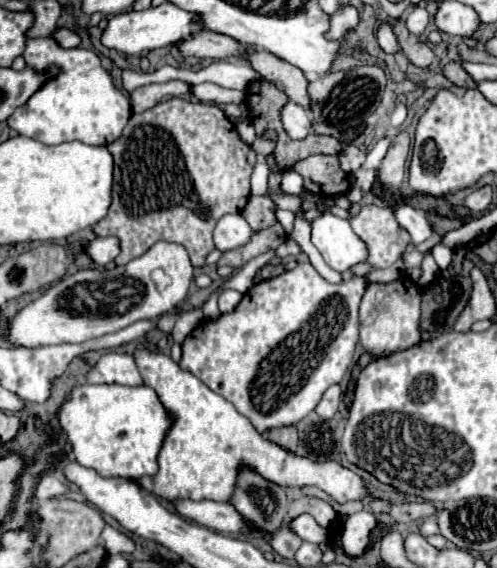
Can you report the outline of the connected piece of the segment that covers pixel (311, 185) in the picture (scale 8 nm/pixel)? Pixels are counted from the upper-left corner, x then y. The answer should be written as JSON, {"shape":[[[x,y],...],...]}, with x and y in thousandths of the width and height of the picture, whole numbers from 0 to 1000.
{"shape":[[[618,276],[618,283],[602,283],[602,290],[590,298],[610,312],[614,336],[626,336],[634,343],[682,347],[706,329],[706,315],[686,301],[678,276]]]}

